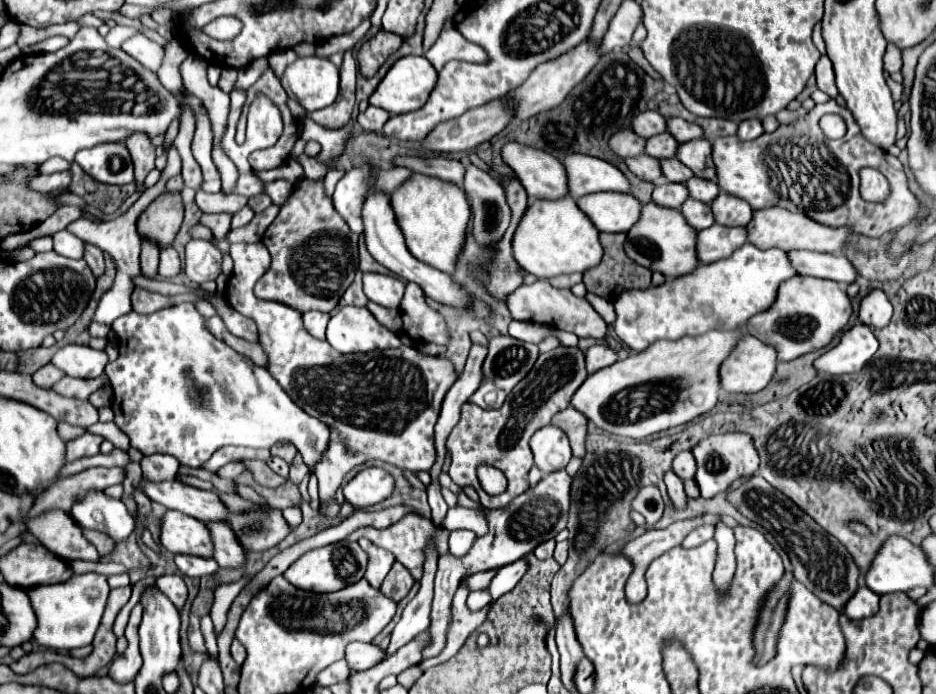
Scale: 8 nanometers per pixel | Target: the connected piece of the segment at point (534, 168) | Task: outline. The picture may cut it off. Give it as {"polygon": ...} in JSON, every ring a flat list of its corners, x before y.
{"polygon":[[506,143,502,159,516,173,528,195,536,199,560,199,568,195,566,171,556,157,522,143]]}

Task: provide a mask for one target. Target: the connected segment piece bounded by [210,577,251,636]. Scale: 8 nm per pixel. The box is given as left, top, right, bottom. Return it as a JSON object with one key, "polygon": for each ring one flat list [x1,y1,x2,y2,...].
{"polygon":[[243,577,237,582,221,585,214,590,210,617,214,625,214,632,217,636,220,635,226,625,227,613,231,604,250,580,248,577]]}

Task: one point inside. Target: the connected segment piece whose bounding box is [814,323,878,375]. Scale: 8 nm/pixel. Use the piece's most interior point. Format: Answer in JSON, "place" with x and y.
{"place":[858,344]}

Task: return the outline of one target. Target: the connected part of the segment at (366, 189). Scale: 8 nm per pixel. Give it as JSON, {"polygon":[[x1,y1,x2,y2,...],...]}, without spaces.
{"polygon":[[394,167,388,171,350,169,336,185,336,191,332,195,334,207,354,233,362,233,364,231,364,223,362,223,364,197,368,197,370,191,382,191,390,195,396,187,400,187,400,183,408,179,408,175,410,171,404,167]]}

